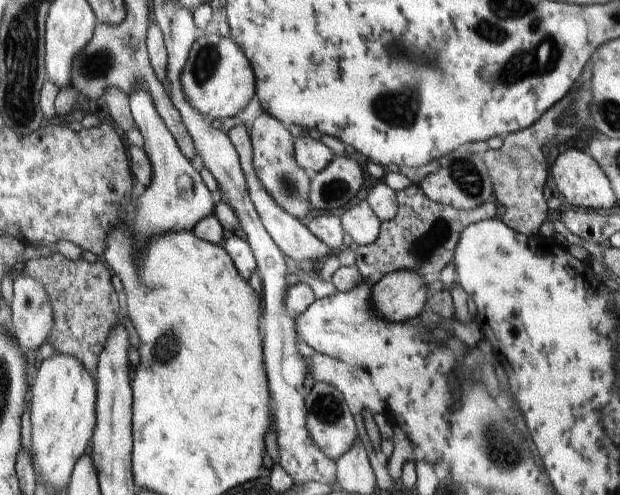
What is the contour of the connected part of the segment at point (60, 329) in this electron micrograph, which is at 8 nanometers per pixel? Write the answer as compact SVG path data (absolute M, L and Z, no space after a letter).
M55 249L48 256L39 256L25 262L21 275L33 277L47 293L53 309L53 331L47 342L55 354L75 357L93 379L97 379L97 363L105 347L105 339L120 316L119 299L111 283L113 273L101 260L89 263L85 259L70 261Z

